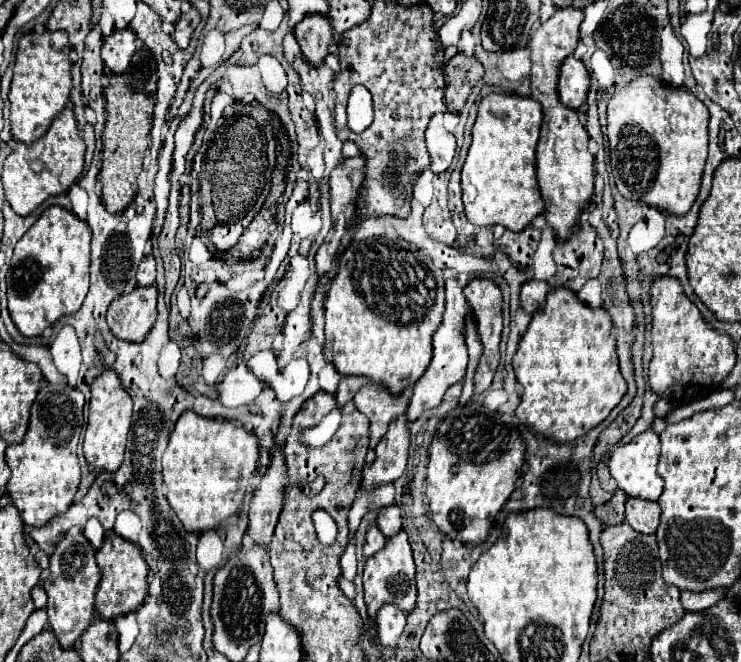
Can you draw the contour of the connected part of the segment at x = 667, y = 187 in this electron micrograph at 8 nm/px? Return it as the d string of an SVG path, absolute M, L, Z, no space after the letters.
M639 77L627 87L621 87L607 105L607 137L611 147L611 171L617 191L625 199L647 203L659 211L667 211L671 215L687 215L701 189L701 175L707 161L707 123L707 107L683 87L673 89L653 77Z

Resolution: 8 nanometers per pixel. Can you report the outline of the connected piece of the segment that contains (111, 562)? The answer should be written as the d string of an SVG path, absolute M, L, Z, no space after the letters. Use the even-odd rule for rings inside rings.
M109 533L105 537L103 547L97 551L97 565L103 573L95 593L95 611L99 613L99 617L105 621L111 621L117 615L137 611L147 595L147 573L149 573L149 567L143 559L141 549L135 543L129 543L117 537L115 533Z

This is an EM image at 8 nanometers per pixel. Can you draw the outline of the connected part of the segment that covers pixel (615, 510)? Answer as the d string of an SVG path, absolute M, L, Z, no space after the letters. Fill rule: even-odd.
M617 489L611 497L611 501L607 501L601 507L595 507L595 515L601 519L603 525L621 525L625 521L625 501L627 501L627 493L623 489Z

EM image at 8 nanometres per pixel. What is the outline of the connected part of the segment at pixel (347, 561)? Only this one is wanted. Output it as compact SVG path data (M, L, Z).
M351 541L351 545L347 547L347 551L341 557L341 575L349 581L355 579L355 571L357 571L357 561L355 561L355 541Z

